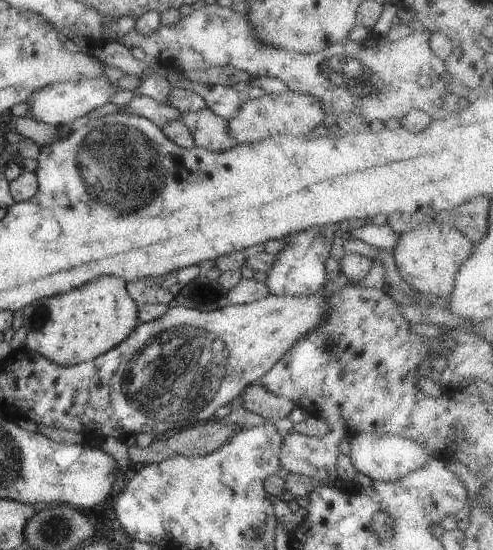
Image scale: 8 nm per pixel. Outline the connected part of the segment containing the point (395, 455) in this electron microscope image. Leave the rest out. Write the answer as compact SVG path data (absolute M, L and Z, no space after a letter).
M361 433L349 439L350 454L348 459L356 473L367 476L370 481L393 482L406 474L422 467L430 456L424 447L416 442L395 436Z

